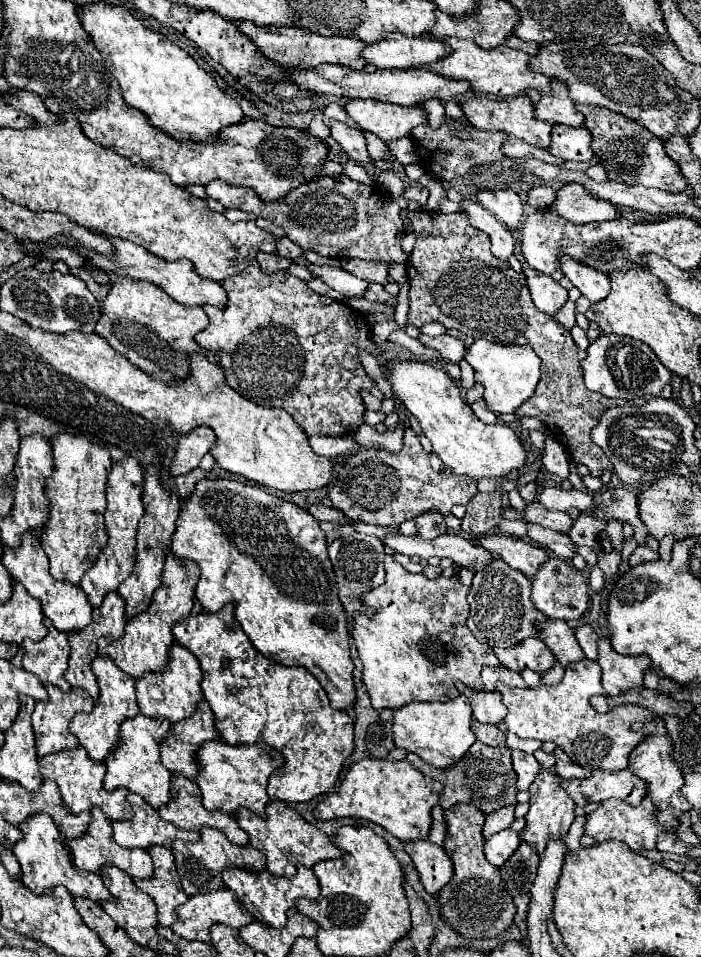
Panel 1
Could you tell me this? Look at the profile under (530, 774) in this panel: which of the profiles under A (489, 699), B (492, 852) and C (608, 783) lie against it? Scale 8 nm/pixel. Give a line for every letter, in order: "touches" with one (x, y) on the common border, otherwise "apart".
A: apart
B: apart
C: apart

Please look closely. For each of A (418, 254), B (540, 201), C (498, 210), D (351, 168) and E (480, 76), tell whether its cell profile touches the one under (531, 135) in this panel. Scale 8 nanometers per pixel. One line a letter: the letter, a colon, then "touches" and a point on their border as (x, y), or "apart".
A: apart
B: apart
C: apart
D: apart
E: touches (501, 98)

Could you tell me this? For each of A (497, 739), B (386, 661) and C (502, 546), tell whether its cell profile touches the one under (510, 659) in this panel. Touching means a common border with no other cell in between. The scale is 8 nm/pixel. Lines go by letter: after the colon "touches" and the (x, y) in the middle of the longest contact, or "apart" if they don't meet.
A: apart
B: touches (497, 656)
C: apart

